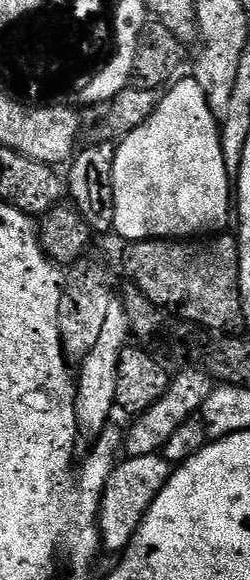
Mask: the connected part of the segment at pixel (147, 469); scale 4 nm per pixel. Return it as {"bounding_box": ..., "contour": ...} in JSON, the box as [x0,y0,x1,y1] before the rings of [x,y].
{"bounding_box":[99,453,173,555],"contour":[[[159,453],[128,456],[126,460],[120,460],[109,475],[99,504],[99,540],[102,548],[114,555],[122,554],[131,546],[133,535],[139,530],[153,499],[163,490],[173,472],[171,462]]]}

